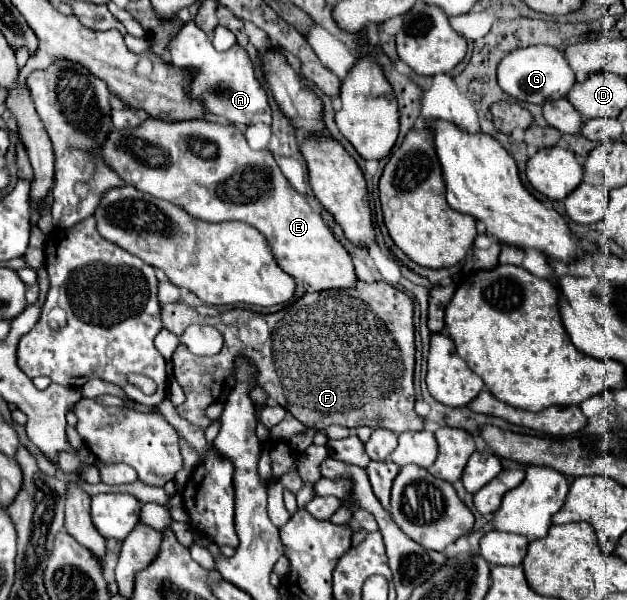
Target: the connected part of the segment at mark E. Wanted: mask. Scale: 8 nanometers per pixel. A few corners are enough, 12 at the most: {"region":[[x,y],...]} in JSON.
{"region":[[149,117],[97,149],[195,219],[245,221],[311,289],[353,261],[237,127]]}

